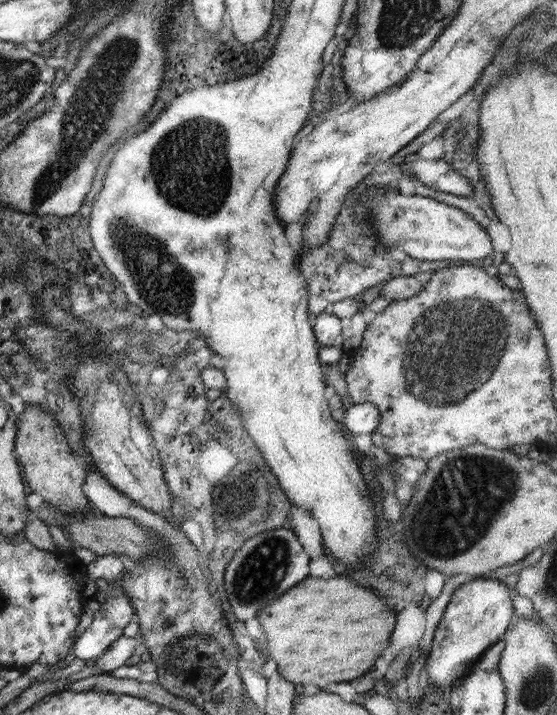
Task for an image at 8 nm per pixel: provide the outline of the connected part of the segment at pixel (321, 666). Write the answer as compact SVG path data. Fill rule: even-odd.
M338 572L338 575L328 579L309 576L300 581L300 584L262 608L258 620L268 642L256 644L256 649L261 654L276 658L280 676L294 683L294 686L314 684L324 690L332 682L350 683L350 680L374 668L374 662L386 652L386 648L390 648L390 636L396 624L396 610L392 606L386 606L372 587L364 587Z

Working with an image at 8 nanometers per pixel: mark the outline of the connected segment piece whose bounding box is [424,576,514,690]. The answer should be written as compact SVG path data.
M477 577L454 590L448 602L442 620L438 623L432 639L432 648L428 651L424 668L428 672L428 682L436 690L447 690L466 672L472 670L480 658L511 628L514 606L512 590L497 578Z

